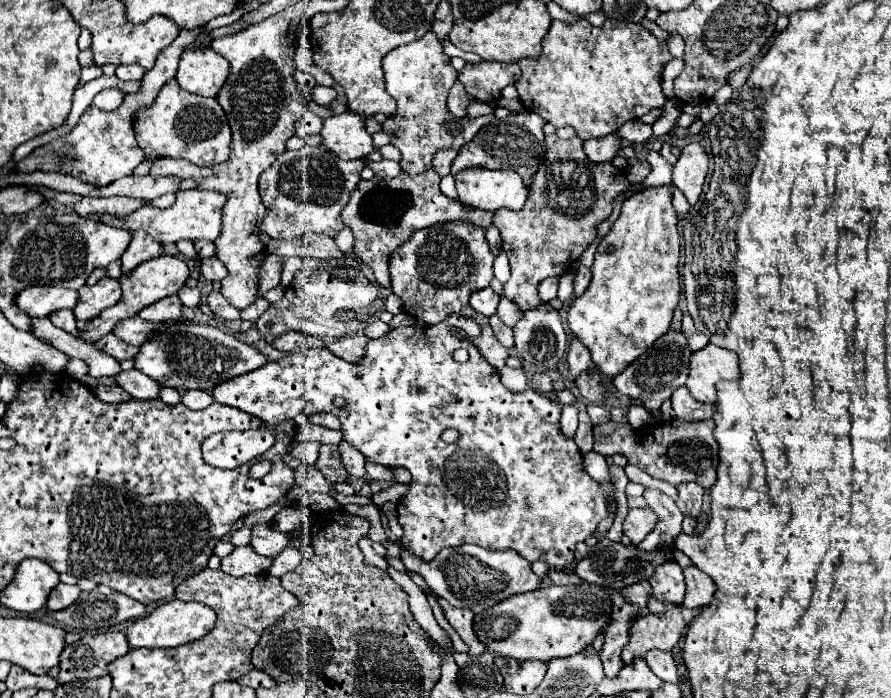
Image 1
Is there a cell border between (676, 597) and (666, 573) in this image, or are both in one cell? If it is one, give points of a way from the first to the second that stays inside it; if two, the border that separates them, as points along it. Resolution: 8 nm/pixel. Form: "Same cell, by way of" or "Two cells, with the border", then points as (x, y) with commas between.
Same cell, by way of (671, 585)

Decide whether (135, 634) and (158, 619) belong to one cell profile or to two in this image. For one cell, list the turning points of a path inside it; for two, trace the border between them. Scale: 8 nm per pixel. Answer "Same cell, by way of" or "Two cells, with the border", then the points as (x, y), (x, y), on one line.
Same cell, by way of (136, 629), (150, 632)

